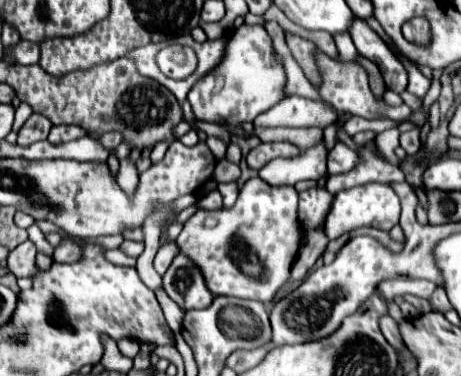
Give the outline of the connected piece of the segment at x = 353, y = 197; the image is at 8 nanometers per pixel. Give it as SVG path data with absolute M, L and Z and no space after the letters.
M366 183L356 185L352 189L344 189L334 195L332 209L324 223L324 233L328 239L336 239L342 233L356 229L356 227L376 227L382 231L390 231L398 219L400 219L400 197L396 197L396 191L390 183Z

